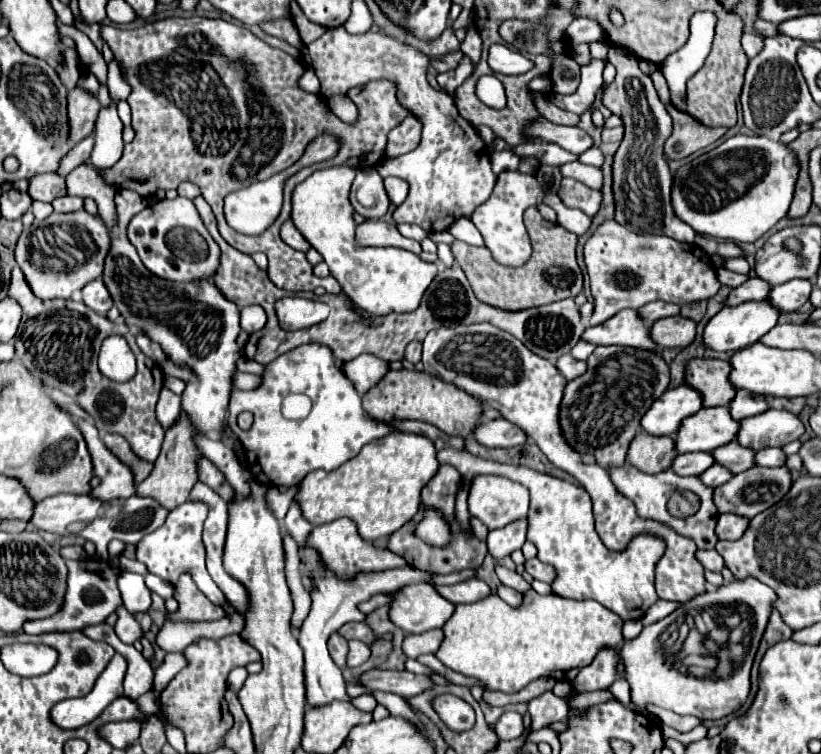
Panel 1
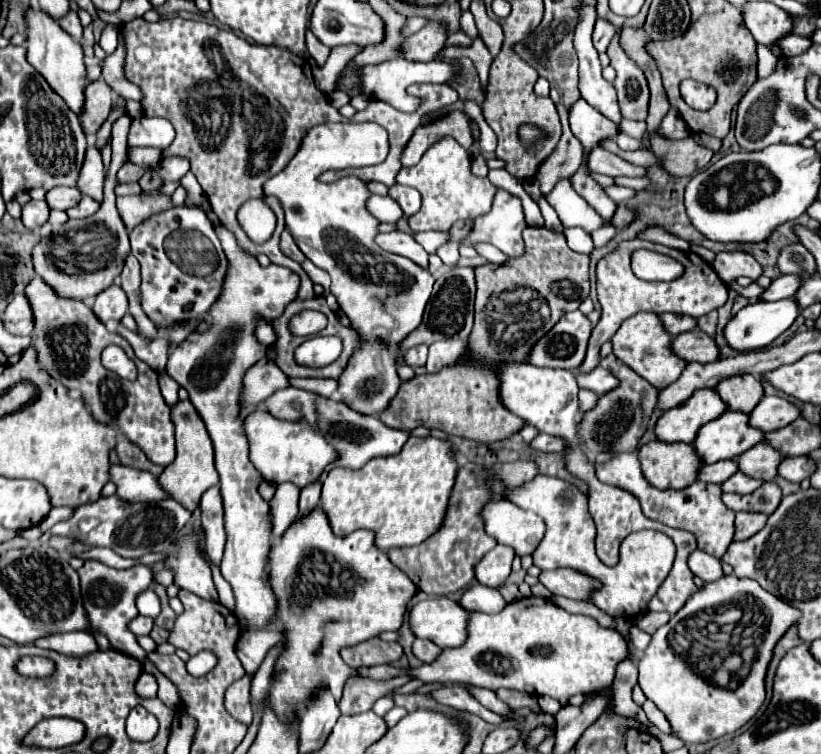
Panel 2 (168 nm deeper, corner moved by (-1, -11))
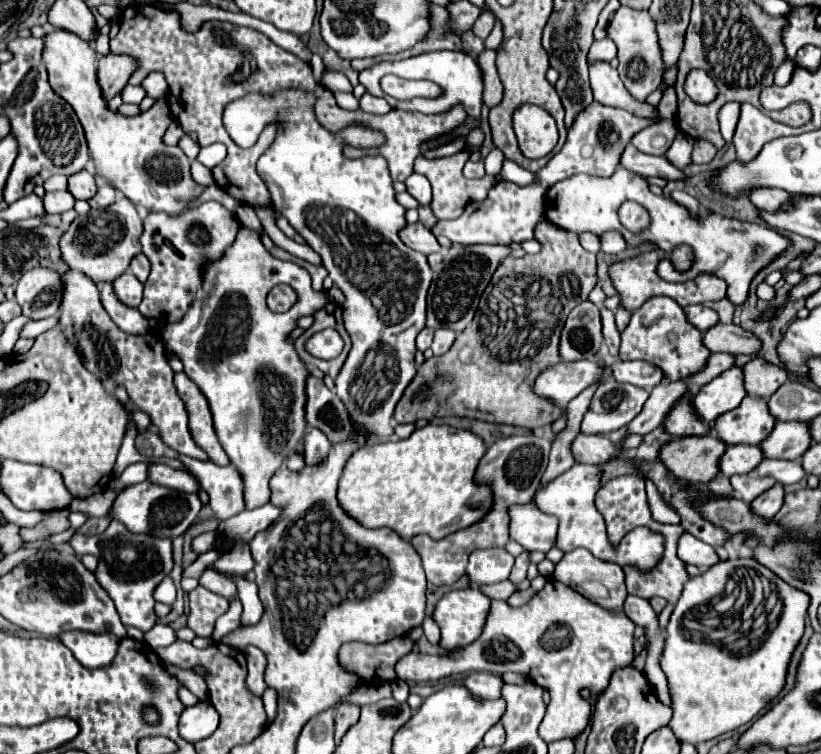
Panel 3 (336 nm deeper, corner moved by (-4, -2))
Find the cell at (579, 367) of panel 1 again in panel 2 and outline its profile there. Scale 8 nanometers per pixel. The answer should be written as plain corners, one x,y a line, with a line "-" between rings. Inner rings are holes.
597,367
595,371
591,371
587,375
577,373
577,383
579,383
579,387
587,387
587,389
599,393
599,395
605,395
605,393
609,393
609,391
613,391
613,389
619,387
619,379
613,377
603,367

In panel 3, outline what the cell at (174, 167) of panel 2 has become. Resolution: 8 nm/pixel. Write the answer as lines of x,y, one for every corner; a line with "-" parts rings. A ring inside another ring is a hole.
182,136
180,140
178,140
178,148
182,148
182,152
190,158
190,160
194,160
196,156
198,156
198,152
200,152
200,146
198,146
198,142
194,142
190,136

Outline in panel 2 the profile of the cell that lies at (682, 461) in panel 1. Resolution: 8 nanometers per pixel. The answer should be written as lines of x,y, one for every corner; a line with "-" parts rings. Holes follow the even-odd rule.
729,459
729,461
721,461
721,463
701,467
699,469
699,479
705,481
705,483
723,483
731,475
735,475
737,471
739,471
737,469
737,459

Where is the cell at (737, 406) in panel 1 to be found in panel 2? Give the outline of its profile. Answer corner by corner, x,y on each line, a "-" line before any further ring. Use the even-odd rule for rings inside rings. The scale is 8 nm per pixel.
763,397
759,405
751,411
749,423
753,427
761,427
765,433
777,431
781,427
787,427
795,419
801,417
801,409
793,403
789,403
783,397

